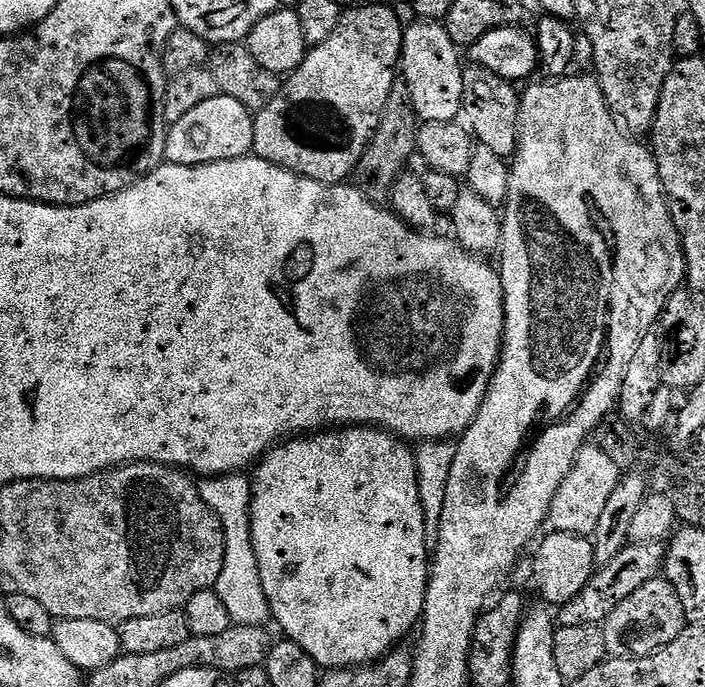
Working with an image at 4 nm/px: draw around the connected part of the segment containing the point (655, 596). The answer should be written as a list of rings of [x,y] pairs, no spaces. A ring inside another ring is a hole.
[[[657,578],[646,582],[646,586],[634,590],[630,598],[623,600],[608,615],[602,628],[602,635],[605,639],[605,649],[611,657],[644,656],[677,638],[685,625],[684,610],[675,591],[666,579]]]

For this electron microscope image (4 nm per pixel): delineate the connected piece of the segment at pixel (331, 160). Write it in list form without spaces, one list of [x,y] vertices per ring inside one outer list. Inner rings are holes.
[[[364,4],[361,8],[350,9],[345,16],[343,13],[332,33],[323,37],[317,48],[307,49],[304,61],[281,83],[275,98],[255,113],[252,143],[255,155],[288,172],[323,184],[347,181],[347,176],[357,171],[360,159],[380,125],[380,113],[393,95],[392,83],[398,80],[396,71],[400,47],[404,45],[404,29],[395,10],[384,4]],[[307,104],[325,104],[328,108],[304,108]]]

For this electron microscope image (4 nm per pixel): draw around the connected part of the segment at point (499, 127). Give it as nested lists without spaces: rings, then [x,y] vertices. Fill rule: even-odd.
[[[477,66],[464,68],[463,119],[468,119],[467,131],[485,153],[508,158],[516,151],[516,133],[520,127],[520,96],[509,81]]]

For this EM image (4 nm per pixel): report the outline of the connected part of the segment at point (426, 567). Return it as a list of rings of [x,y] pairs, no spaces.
[[[348,426],[343,430],[321,430],[315,434],[301,434],[277,443],[260,457],[251,481],[250,533],[252,549],[260,575],[260,585],[268,599],[271,619],[276,620],[283,635],[297,644],[317,666],[324,670],[355,668],[371,664],[387,656],[408,631],[417,627],[424,614],[424,595],[428,589],[430,571],[430,540],[424,537],[424,507],[416,473],[416,457],[407,443],[401,442],[387,430],[375,426]]]

